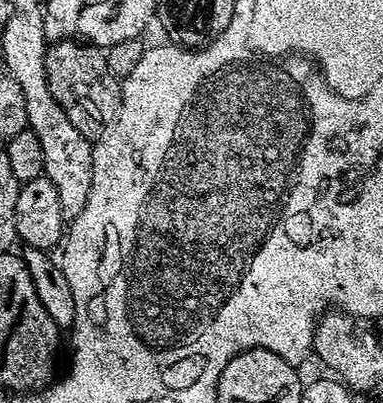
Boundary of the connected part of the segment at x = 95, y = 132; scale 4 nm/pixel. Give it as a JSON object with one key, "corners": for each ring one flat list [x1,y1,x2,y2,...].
{"corners":[[78,39,52,43,45,58,45,78,49,82,49,94,57,98,69,122,73,122,73,126,77,126,87,140,102,140,111,131,121,110,123,89,120,77,114,76,109,70,104,49]]}

